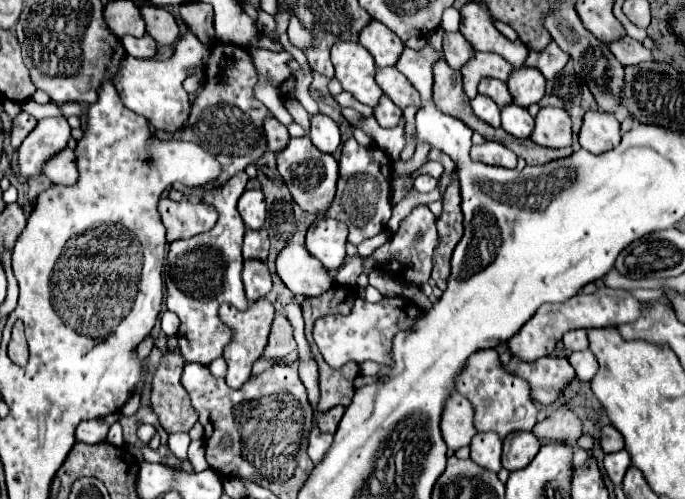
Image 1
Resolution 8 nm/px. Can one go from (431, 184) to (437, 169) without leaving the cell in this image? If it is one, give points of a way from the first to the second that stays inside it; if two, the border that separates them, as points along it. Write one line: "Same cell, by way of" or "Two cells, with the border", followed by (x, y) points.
Two cells, with the border (414, 187), (413, 184), (415, 182), (415, 178), (419, 176), (419, 174), (427, 174), (428, 176), (432, 176), (432, 178), (438, 180)

